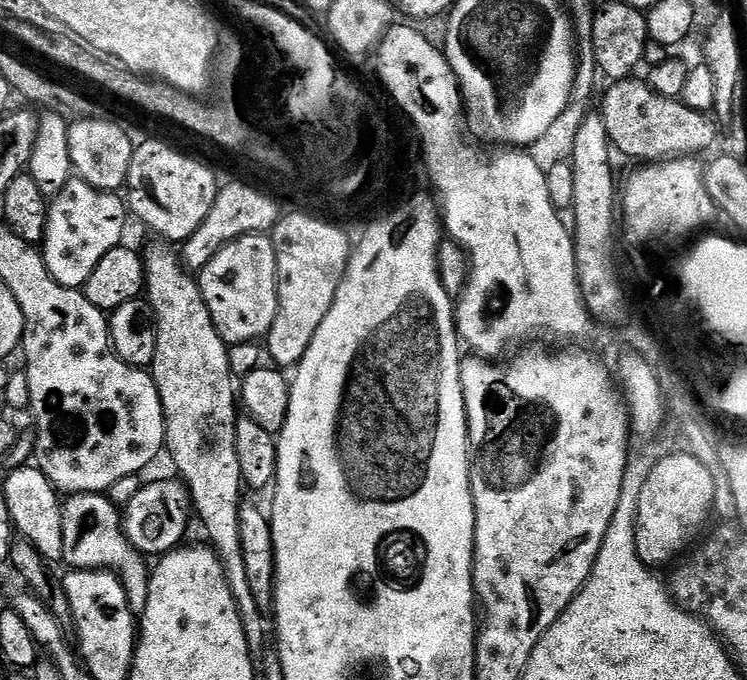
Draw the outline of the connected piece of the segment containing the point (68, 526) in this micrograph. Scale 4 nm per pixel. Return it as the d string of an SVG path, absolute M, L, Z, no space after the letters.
M78 492L69 495L63 501L60 509L62 514L62 550L63 563L72 570L103 570L113 572L120 579L126 592L126 598L133 613L143 614L146 610L146 598L150 594L150 564L144 553L136 549L126 538L122 523L122 512L117 505L108 499L107 495L95 492Z

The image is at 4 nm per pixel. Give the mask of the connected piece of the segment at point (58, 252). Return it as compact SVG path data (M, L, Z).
M79 178L69 180L57 196L51 197L42 251L54 282L67 288L83 289L90 274L94 274L94 266L98 266L110 250L125 243L124 227L130 219L130 208L120 198L115 192L92 188Z

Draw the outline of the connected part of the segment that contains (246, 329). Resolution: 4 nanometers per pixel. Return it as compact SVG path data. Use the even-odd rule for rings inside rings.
M257 234L254 236L243 236L234 242L230 242L222 251L214 257L206 267L199 269L198 283L200 285L200 293L206 302L206 306L210 310L210 318L214 322L214 326L218 330L218 334L223 338L224 343L231 346L234 344L250 344L259 341L261 338L267 337L268 332L272 329L274 318L280 310L278 302L278 294L276 293L276 247L272 245L271 235Z

